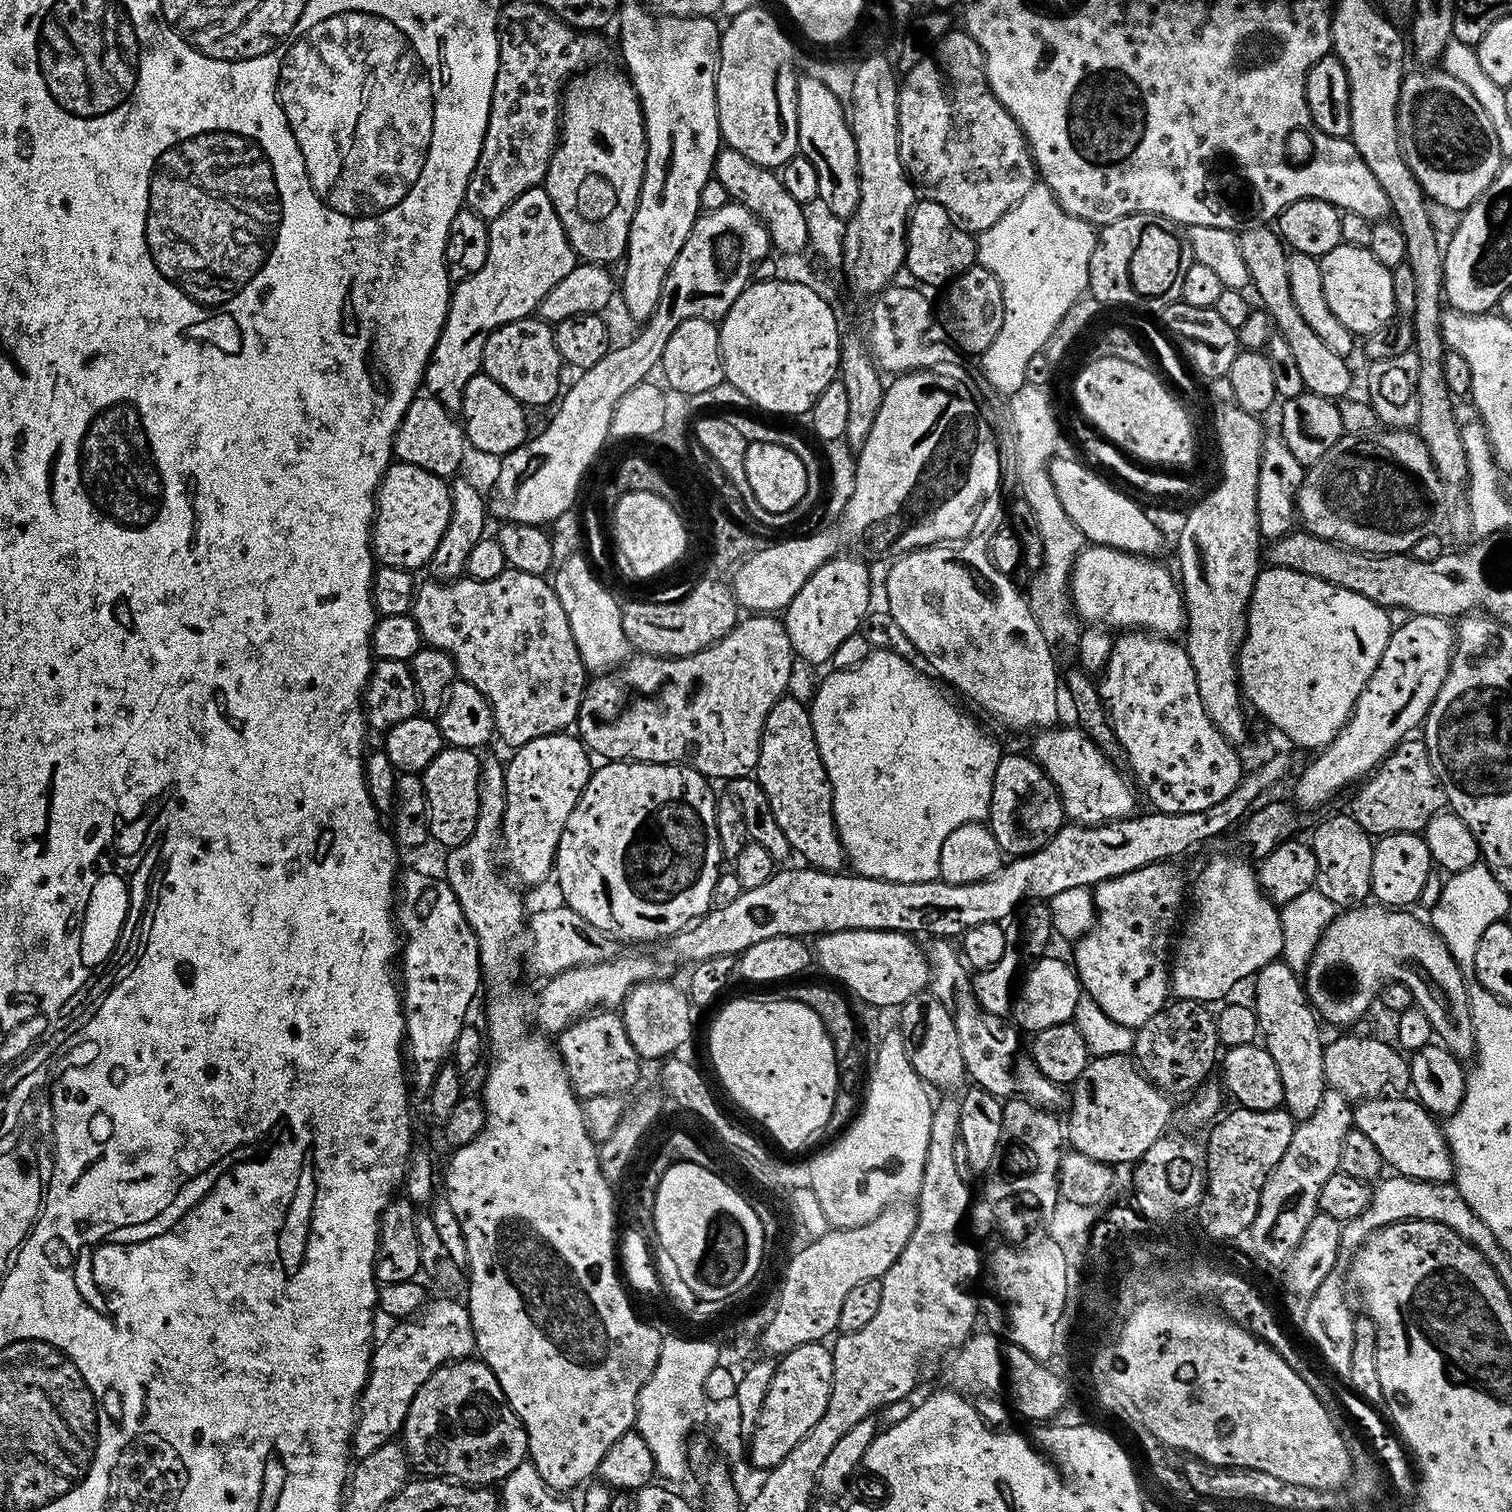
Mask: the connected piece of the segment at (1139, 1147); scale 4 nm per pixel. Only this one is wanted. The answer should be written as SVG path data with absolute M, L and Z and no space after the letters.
M1131 1055L1093 1059L1086 1073L1086 1080L1092 1083L1092 1097L1076 1101L1064 1120L1069 1147L1098 1163L1119 1166L1143 1161L1150 1148L1165 1137L1168 1123L1174 1120L1171 1102L1151 1079L1148 1081L1140 1073L1132 1059Z

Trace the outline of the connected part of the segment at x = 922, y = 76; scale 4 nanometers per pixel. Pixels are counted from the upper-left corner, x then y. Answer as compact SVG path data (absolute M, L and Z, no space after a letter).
M911 69L907 82L900 90L900 156L909 177L921 189L925 188L927 199L940 203L967 231L979 234L990 230L1003 215L1007 214L1038 180L1038 169L1028 146L1028 137L1019 122L1001 104L988 108L988 124L972 124L972 132L964 132L968 124L956 124L952 120L952 108L944 104L937 88L938 72Z

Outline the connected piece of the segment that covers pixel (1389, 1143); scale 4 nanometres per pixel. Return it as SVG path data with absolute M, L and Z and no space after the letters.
M1402 1098L1394 1104L1372 1104L1366 1112L1362 1112L1364 1135L1378 1150L1381 1161L1393 1168L1393 1173L1407 1176L1409 1180L1442 1184L1453 1179L1453 1159L1445 1133L1441 1125L1435 1123L1439 1124L1432 1113L1412 1098Z

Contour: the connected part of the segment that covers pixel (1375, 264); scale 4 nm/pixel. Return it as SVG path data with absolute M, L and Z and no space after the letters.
M1341 242L1334 250L1319 257L1318 263L1322 274L1322 290L1328 299L1334 318L1353 337L1367 338L1372 336L1393 315L1392 307L1396 304L1396 280L1393 269L1380 264L1375 254L1367 247L1355 248L1349 242Z

